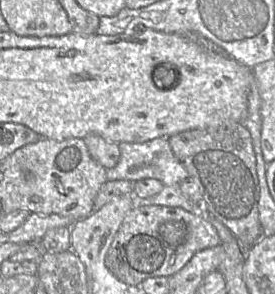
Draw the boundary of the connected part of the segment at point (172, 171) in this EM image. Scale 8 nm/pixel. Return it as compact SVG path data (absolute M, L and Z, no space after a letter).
M155 138L144 143L118 143L120 158L117 165L106 170L106 178L138 180L153 178L164 186L182 183L189 174L174 155L167 138Z

